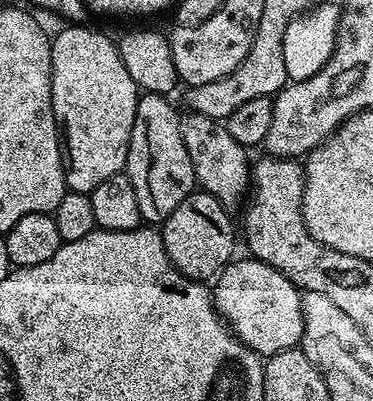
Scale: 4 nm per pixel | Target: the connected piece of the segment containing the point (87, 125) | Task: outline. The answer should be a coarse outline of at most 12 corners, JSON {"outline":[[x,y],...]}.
{"outline":[[65,27],[51,101],[67,187],[126,169],[141,89],[114,39]]}

